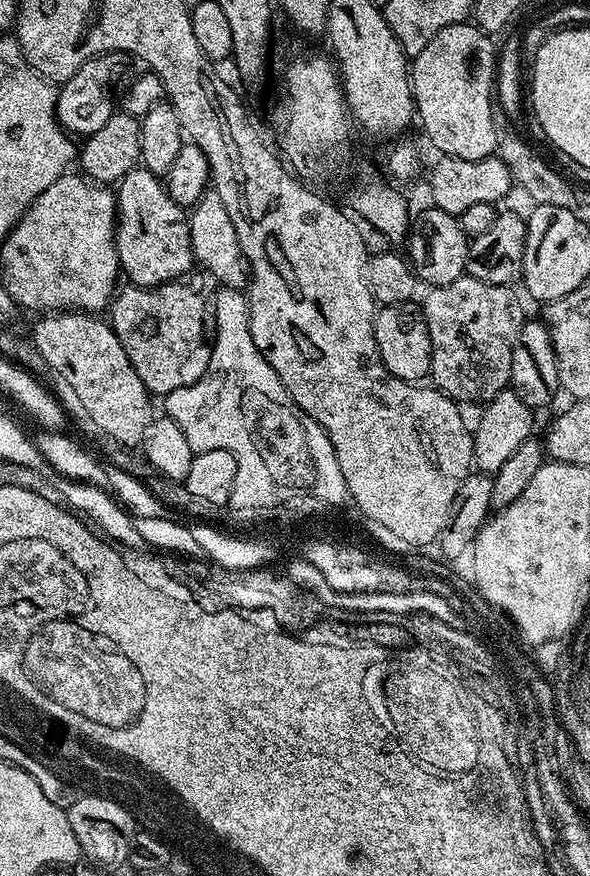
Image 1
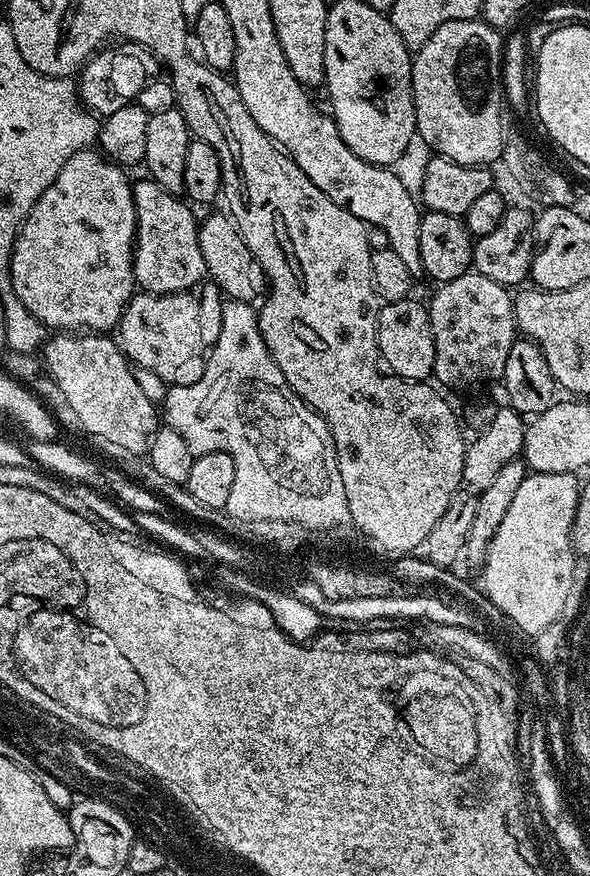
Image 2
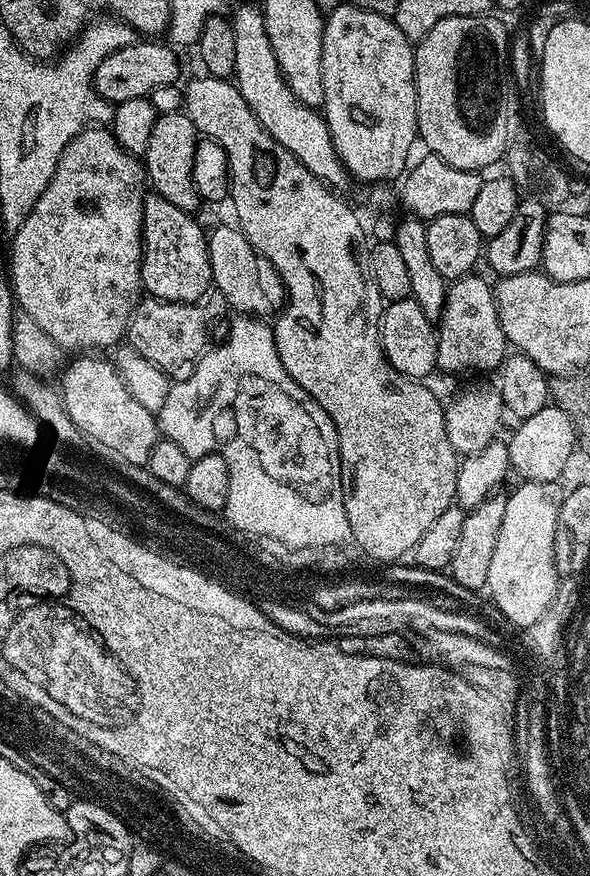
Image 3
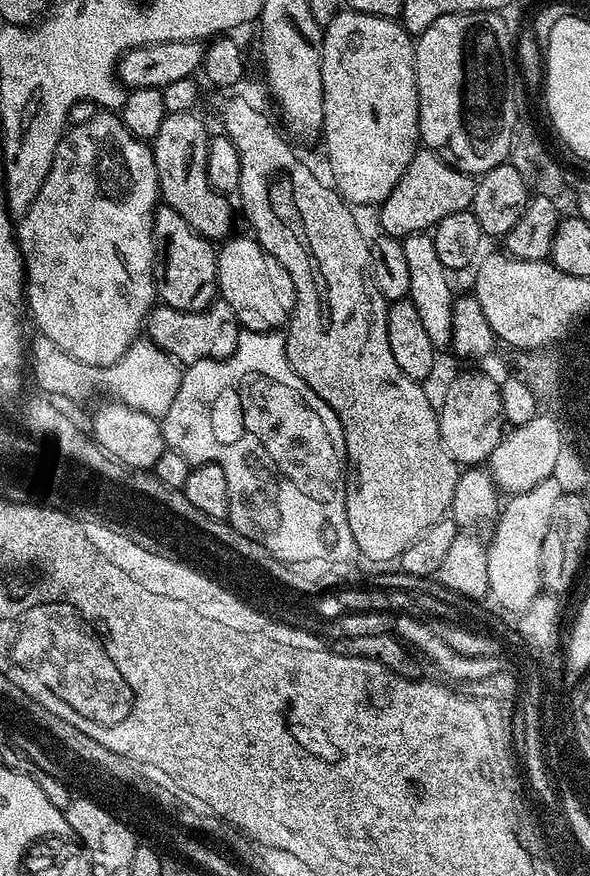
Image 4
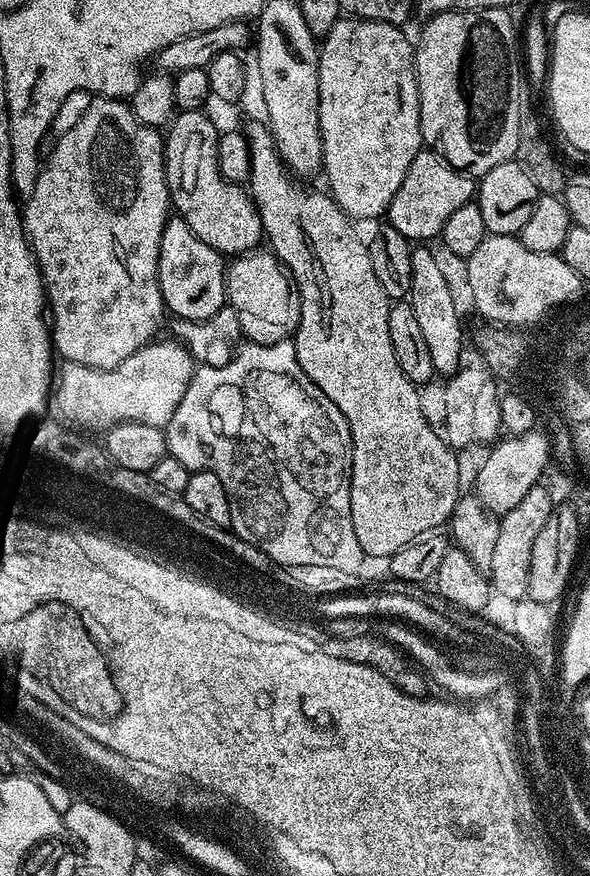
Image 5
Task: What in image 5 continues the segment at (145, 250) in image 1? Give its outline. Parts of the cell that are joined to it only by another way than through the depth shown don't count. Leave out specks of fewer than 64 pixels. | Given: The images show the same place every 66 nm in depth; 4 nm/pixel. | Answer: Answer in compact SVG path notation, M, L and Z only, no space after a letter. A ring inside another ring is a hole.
M170 218L162 232L158 258L158 280L164 307L182 320L205 320L226 306L228 278L226 260L218 250L206 246L190 226L179 218Z

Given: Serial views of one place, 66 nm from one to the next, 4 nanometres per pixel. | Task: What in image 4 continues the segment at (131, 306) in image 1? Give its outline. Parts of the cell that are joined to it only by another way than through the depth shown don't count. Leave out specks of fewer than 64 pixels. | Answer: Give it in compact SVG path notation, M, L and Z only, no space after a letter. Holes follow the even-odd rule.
M213 302L202 312L179 312L167 306L156 306L146 321L147 339L184 366L198 360L225 360L234 354L241 331L234 310L223 302Z

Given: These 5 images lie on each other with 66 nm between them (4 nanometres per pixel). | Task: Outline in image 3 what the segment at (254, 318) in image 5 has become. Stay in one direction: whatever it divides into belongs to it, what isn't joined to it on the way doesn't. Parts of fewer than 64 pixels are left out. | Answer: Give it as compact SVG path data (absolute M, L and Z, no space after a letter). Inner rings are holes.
M220 224L213 232L207 233L215 291L220 291L221 298L233 308L233 313L257 318L275 317L286 303L282 278L278 270L274 270L272 263L254 250L254 246L244 237L239 227L229 224Z

